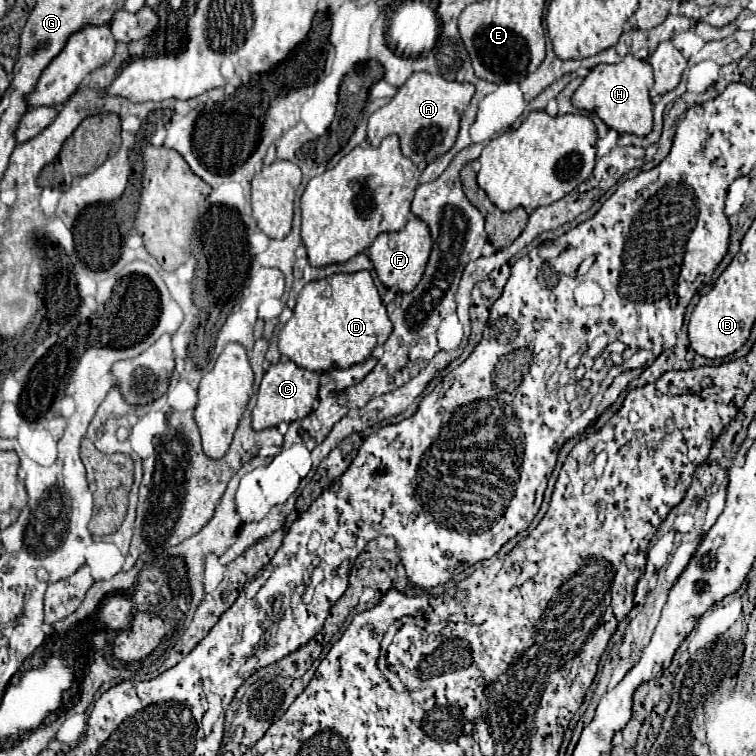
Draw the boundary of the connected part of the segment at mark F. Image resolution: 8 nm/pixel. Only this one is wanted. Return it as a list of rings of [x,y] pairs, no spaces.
[[[414,217],[408,221],[408,225],[402,231],[378,235],[368,249],[368,257],[374,263],[374,271],[386,289],[410,293],[424,275],[424,269],[426,269],[426,263],[430,257],[430,249],[432,249],[432,239],[430,239],[428,225],[422,219]]]

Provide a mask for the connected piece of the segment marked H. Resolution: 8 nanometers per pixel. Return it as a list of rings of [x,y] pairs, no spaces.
[[[626,55],[616,65],[596,65],[582,85],[572,95],[572,105],[596,113],[610,129],[622,133],[632,133],[646,137],[652,131],[652,103],[648,97],[650,87],[654,85],[652,67],[648,61],[640,61],[632,55]]]

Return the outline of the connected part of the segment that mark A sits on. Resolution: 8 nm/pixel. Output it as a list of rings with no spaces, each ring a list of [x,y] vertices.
[[[414,73],[394,95],[390,103],[374,111],[368,119],[368,143],[372,147],[378,147],[380,141],[388,135],[398,135],[400,137],[400,149],[402,155],[414,161],[416,165],[422,161],[432,161],[434,147],[442,143],[446,137],[448,129],[458,131],[460,117],[468,109],[468,103],[474,95],[474,85],[470,83],[454,83],[446,81],[440,75],[430,75],[430,73]]]

